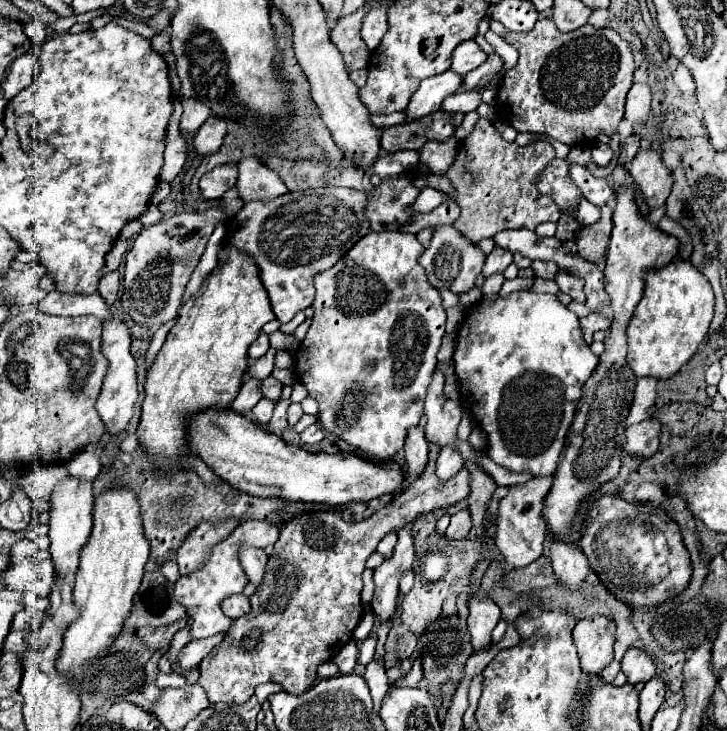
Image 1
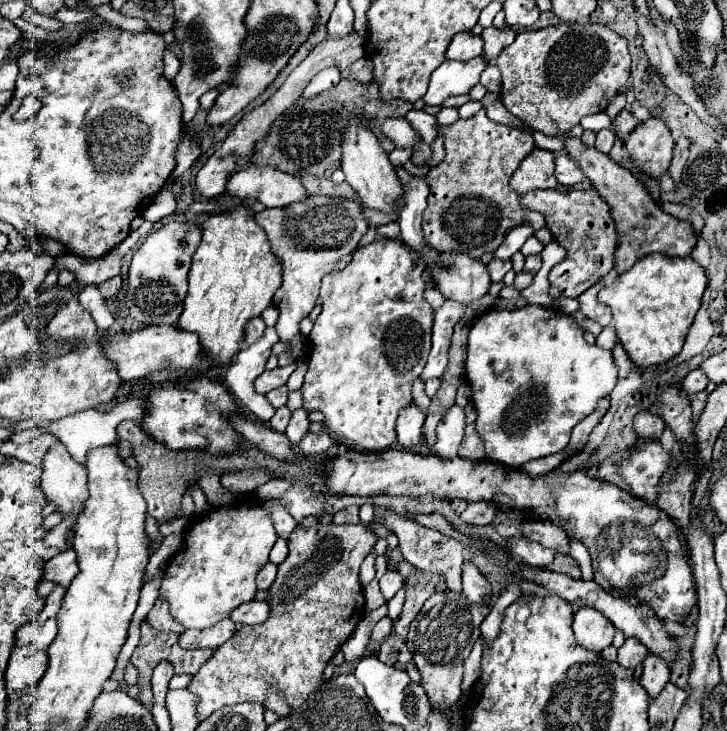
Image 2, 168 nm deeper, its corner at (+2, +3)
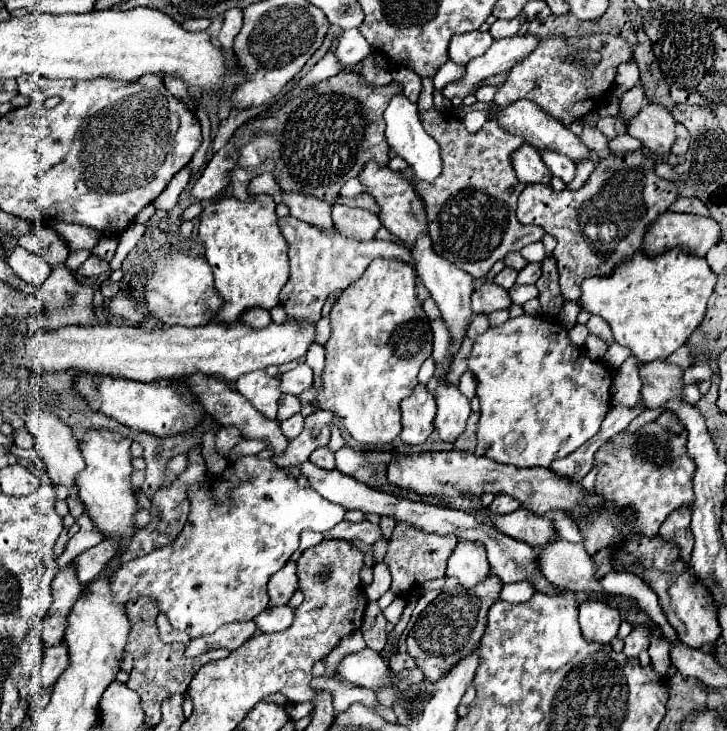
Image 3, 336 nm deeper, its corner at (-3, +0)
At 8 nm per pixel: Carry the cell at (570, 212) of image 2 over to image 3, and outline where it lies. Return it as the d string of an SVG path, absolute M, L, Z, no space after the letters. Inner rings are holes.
M642 151L612 153L596 163L596 169L578 191L570 191L570 189L554 191L548 185L528 183L526 189L520 193L518 209L516 209L520 223L540 225L546 233L550 233L558 241L554 255L556 255L558 271L560 271L560 287L566 299L570 301L580 299L580 283L584 279L592 275L610 275L616 265L620 265L624 259L640 251L644 235L648 233L650 225L658 219L658 215L666 213L668 207L678 199L676 185L660 179L654 173L654 165L656 161Z

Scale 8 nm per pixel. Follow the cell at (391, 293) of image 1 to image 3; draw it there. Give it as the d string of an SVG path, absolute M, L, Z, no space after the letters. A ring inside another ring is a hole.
M374 259L368 271L340 295L340 301L332 307L330 321L332 337L326 343L322 389L316 391L310 387L298 395L300 401L318 401L320 409L328 407L358 443L382 445L394 441L400 435L400 401L414 391L420 365L432 353L430 323L416 299L416 271L400 261Z

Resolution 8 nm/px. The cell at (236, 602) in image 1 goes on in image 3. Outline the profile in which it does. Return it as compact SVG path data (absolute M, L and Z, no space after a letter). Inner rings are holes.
M284 605L284 607L274 607L274 609L266 609L262 611L254 623L258 623L258 629L262 633L276 633L276 631L284 631L292 625L294 621L294 609Z

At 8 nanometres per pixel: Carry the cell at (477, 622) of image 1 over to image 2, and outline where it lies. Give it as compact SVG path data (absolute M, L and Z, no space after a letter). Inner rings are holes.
M463 564L463 594L473 604L485 604L491 598L491 586L473 564Z

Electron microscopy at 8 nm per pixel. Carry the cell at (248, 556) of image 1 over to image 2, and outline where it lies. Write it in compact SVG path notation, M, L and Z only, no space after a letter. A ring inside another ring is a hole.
M267 562L267 564L261 566L259 576L257 576L257 588L259 588L259 590L267 590L269 584L275 580L275 568L277 568L277 566L275 566L273 562Z

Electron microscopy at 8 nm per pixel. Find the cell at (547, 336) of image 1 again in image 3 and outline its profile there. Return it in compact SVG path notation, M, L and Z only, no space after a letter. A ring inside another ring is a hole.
M520 315L498 327L490 327L480 339L476 339L468 369L478 381L476 395L480 399L480 421L476 429L478 443L474 455L498 463L516 467L550 467L552 461L570 455L594 437L610 411L612 375L608 367L600 361L592 361L580 347L574 347L568 339L568 331L556 325L556 321L544 317Z

